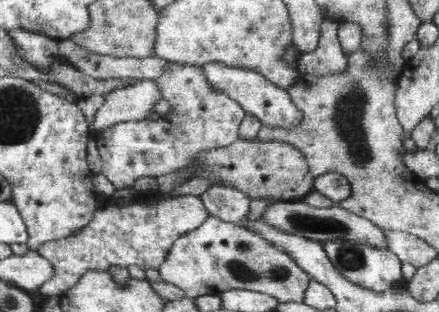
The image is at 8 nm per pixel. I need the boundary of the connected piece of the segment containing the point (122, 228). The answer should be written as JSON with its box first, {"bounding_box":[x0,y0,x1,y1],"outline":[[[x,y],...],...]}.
{"bounding_box":[36,193,209,296],"outline":[[[157,193],[130,204],[119,204],[108,198],[96,209],[93,219],[85,227],[69,237],[48,241],[36,249],[54,267],[54,276],[38,287],[39,291],[47,296],[61,296],[87,271],[108,271],[111,265],[137,265],[143,270],[159,269],[175,240],[197,229],[209,214],[201,198],[195,195],[163,196]]]}

